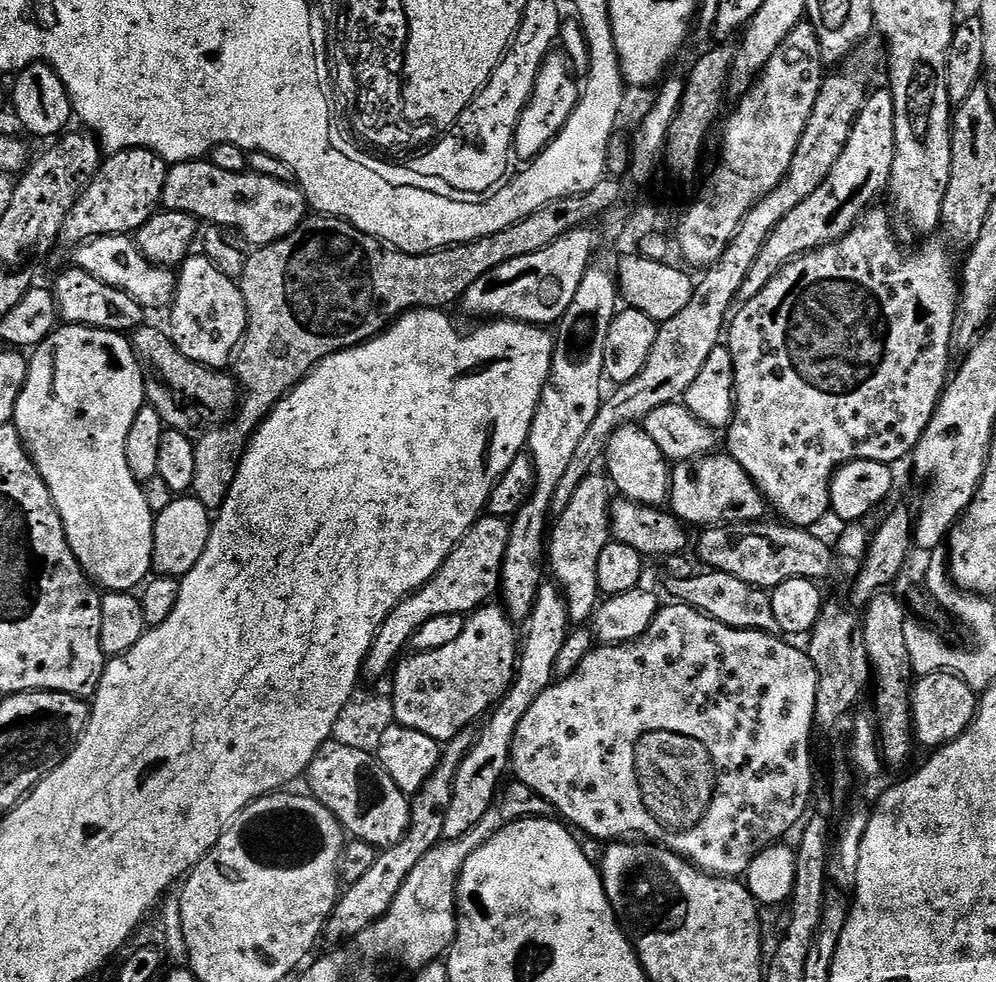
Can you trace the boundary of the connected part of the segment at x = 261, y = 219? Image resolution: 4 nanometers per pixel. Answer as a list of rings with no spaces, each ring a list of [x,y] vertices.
[[[207,159],[171,165],[166,174],[162,204],[167,211],[190,214],[205,225],[233,229],[252,246],[286,238],[306,218],[304,194],[295,183],[278,182],[247,170],[218,170],[218,166]]]

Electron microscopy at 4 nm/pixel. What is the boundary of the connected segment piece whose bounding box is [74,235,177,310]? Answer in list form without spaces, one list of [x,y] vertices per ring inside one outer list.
[[[98,236],[94,240],[85,240],[75,249],[75,267],[81,268],[87,274],[92,274],[106,286],[120,290],[138,303],[145,310],[151,308],[167,309],[176,296],[177,273],[170,268],[162,268],[152,264],[138,250],[135,239],[127,236]]]

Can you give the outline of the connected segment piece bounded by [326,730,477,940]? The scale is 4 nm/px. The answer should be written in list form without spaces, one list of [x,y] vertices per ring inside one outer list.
[[[472,730],[459,732],[452,740],[443,745],[440,761],[434,774],[422,786],[422,790],[411,797],[410,818],[408,829],[404,831],[404,837],[397,844],[383,849],[380,856],[348,889],[339,893],[334,910],[328,916],[326,925],[326,936],[332,940],[340,940],[343,936],[355,938],[362,930],[366,930],[376,920],[381,920],[390,910],[394,898],[398,898],[398,890],[402,890],[402,882],[410,878],[410,870],[422,862],[422,858],[432,847],[444,840],[442,826],[446,822],[446,810],[450,810],[450,798],[453,794],[454,778],[458,766],[466,758],[476,741],[477,733]]]

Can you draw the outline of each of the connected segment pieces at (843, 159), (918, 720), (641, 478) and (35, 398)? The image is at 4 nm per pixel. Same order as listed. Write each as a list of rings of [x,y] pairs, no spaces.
[[[873,91],[861,106],[860,113],[852,124],[850,138],[838,162],[834,162],[834,170],[830,170],[826,182],[822,182],[822,186],[818,186],[818,190],[814,190],[814,194],[810,194],[806,202],[801,202],[794,210],[790,210],[790,214],[786,214],[786,218],[782,218],[782,222],[778,222],[766,246],[762,246],[762,252],[758,254],[758,260],[754,262],[750,274],[746,274],[746,280],[742,282],[738,295],[741,301],[754,298],[754,294],[760,293],[766,282],[770,282],[770,278],[778,274],[778,270],[785,268],[796,257],[813,252],[823,244],[840,240],[879,201],[876,199],[885,195],[892,177],[896,143],[892,93],[883,91]]]
[[[940,671],[919,677],[911,689],[911,699],[914,740],[927,750],[954,742],[976,718],[978,692],[954,672]]]
[[[639,423],[621,424],[612,431],[602,464],[608,467],[606,475],[611,487],[623,499],[653,506],[663,505],[667,501],[672,487],[670,461],[664,457],[662,450],[658,450],[658,445],[650,439],[650,434],[646,434],[646,430]]]
[[[67,324],[58,326],[41,344],[36,345],[28,362],[26,384],[22,386],[22,394],[18,394],[15,426],[22,438],[28,456],[34,462],[38,474],[46,482],[46,490],[50,490],[50,498],[62,518],[62,526],[66,530],[66,538],[70,542],[70,550],[74,550],[74,558],[83,566],[84,573],[93,584],[109,592],[132,592],[139,589],[149,579],[153,571],[152,551],[154,550],[154,513],[146,506],[146,494],[141,481],[130,474],[130,466],[126,466],[126,434],[130,434],[130,426],[134,422],[134,414],[145,407],[144,400],[145,369],[136,359],[136,351],[132,348],[131,339],[127,335],[111,332],[108,329],[91,328],[88,325]]]

